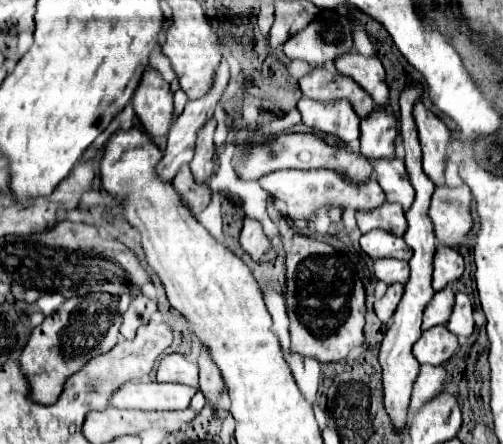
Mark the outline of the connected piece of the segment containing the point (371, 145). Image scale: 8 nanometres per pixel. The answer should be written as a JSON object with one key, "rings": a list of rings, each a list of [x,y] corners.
{"rings":[[[376,106],[360,122],[360,152],[370,158],[390,158],[394,156],[394,138],[398,136],[398,122],[392,112]]]}

